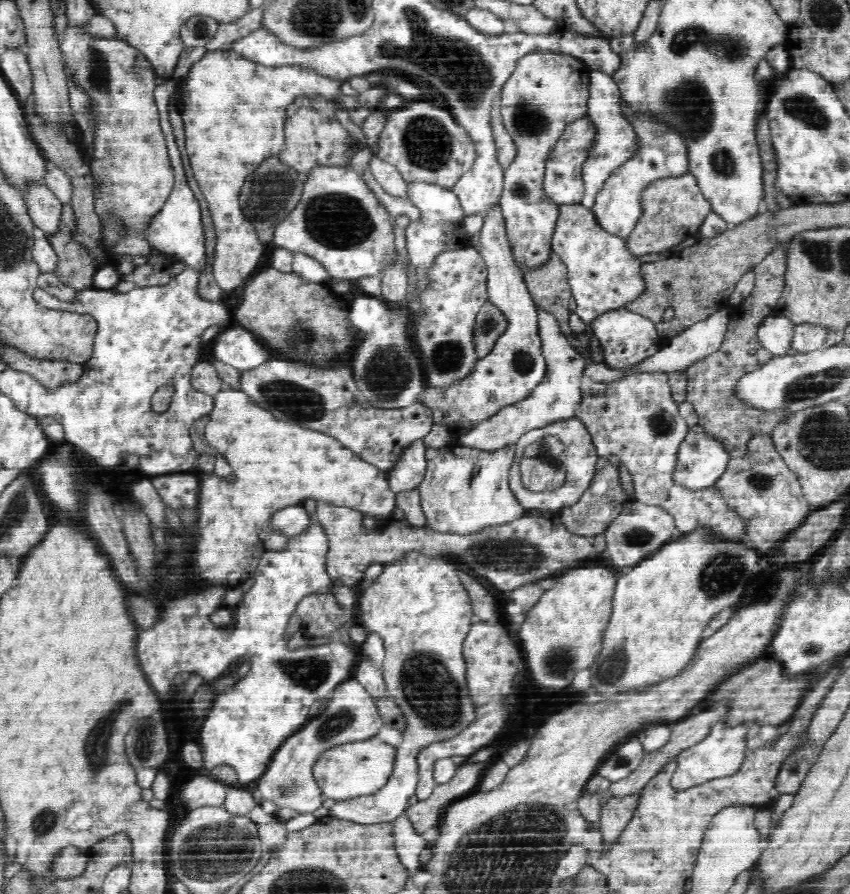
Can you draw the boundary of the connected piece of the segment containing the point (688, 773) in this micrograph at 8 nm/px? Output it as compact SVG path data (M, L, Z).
M716 723L706 738L676 756L675 770L671 778L672 788L674 790L688 790L689 787L696 786L698 783L736 774L744 762L745 750L747 749L746 734L748 734L749 727L750 724L745 723L738 724L738 726Z

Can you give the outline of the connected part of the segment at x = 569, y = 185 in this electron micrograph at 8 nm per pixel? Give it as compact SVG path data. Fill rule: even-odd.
M585 116L570 122L564 128L564 134L553 144L548 160L545 162L544 192L545 196L556 204L574 205L581 202L585 189L585 183L581 178L581 164L584 163L585 150L589 147L594 135L593 124L589 122L588 116Z

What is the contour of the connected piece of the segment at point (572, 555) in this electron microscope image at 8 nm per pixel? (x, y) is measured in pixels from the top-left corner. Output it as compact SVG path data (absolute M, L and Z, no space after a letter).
M317 501L313 520L322 525L328 537L325 565L333 586L352 587L363 578L368 565L399 561L406 554L414 552L426 557L460 556L460 560L472 568L472 574L484 576L494 588L506 593L549 578L571 564L579 564L594 550L590 544L592 537L571 534L563 526L559 511L525 511L521 518L513 519L510 523L488 526L474 534L434 532L427 527L411 527L405 521L394 521L382 528L366 530L363 528L362 514L358 511L324 501Z

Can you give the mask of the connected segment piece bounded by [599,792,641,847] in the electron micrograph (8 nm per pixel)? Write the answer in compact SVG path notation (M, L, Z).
M636 792L636 794L622 798L610 798L602 806L599 824L606 847L616 842L621 831L630 822L638 804L640 793Z

